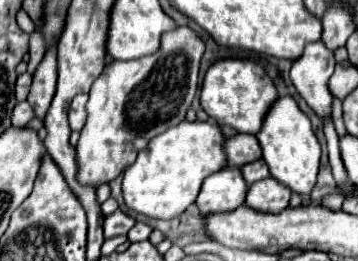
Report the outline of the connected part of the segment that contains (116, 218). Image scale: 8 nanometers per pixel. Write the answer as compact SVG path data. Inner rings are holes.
M116 209L112 215L108 215L104 219L104 237L110 239L110 237L116 237L116 235L126 235L134 223L136 221L132 217L128 217L120 209Z

